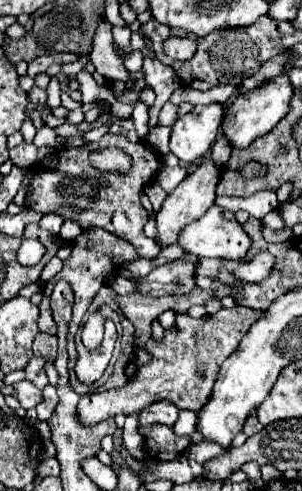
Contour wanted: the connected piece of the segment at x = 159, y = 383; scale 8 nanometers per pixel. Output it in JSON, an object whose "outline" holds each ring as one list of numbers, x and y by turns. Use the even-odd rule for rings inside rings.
{"outline":[[235,305,233,309,223,307,215,315,205,315,201,319,193,319,187,313,179,315,175,325,163,333,163,339,159,341,149,339,145,343,145,351,151,355,151,361,145,363,143,367,137,367,133,379,129,379,119,389,93,391,81,397,77,405,77,419,83,425,91,427,121,413,123,415,139,413,143,407,161,399,175,403,175,407,179,409,189,409,197,413,211,395,221,363,237,349,243,335,259,317,261,317,259,311,239,305]]}

